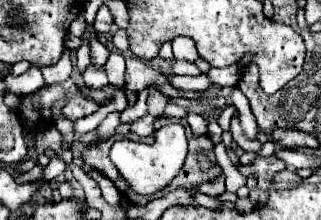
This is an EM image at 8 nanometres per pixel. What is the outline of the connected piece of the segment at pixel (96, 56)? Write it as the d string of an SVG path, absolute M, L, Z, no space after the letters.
M91 34L89 44L91 44L91 62L97 64L97 66L103 66L103 64L107 62L107 58L109 58L109 50L107 50L107 46L103 46L103 44L97 40L95 34Z

